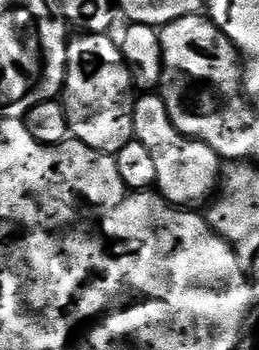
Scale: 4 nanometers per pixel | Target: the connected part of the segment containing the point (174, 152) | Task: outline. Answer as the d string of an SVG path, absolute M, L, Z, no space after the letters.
M140 93L133 105L134 141L145 144L149 156L153 156L153 165L157 168L155 186L158 193L163 195L166 202L180 208L195 208L198 202L206 203L216 193L221 182L219 154L213 152L209 144L184 136L173 124L173 120L169 120L169 112L158 93Z

